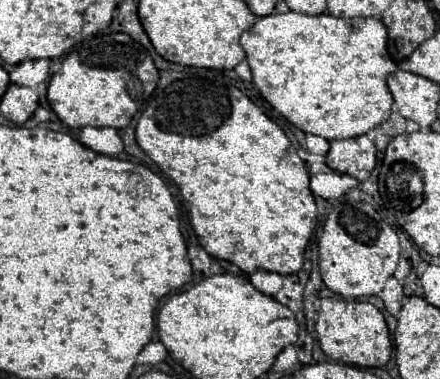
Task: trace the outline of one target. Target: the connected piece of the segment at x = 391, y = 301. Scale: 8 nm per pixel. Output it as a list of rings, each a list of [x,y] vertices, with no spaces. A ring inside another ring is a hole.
[[[390,276],[390,278],[386,280],[386,284],[382,286],[382,290],[380,290],[382,302],[384,302],[386,310],[388,310],[394,318],[398,318],[398,310],[400,310],[400,292],[402,292],[402,286],[400,286],[400,282],[398,282],[394,276]]]

